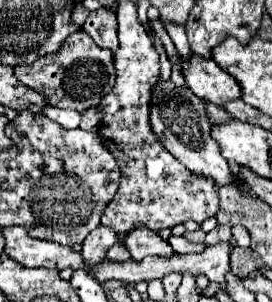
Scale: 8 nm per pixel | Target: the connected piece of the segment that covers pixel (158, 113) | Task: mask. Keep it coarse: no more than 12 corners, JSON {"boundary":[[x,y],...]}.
{"boundary":[[157,80],[149,124],[191,172],[237,188],[207,102]]}

